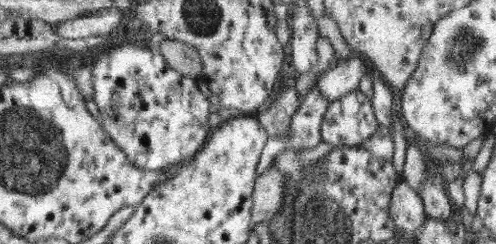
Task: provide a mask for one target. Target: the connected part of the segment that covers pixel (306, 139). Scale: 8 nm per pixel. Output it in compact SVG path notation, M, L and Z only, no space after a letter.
M312 86L310 92L306 93L306 97L302 104L299 106L297 112L294 114L293 122L291 122L291 133L286 136L279 136L278 138L269 138L263 151L262 158L259 161L258 176L261 176L263 172L267 172L270 166L274 164L274 160L277 155L280 155L287 149L301 150L302 148L314 149L322 141L322 124L326 115L326 112L331 107L333 100L329 102L321 90Z

